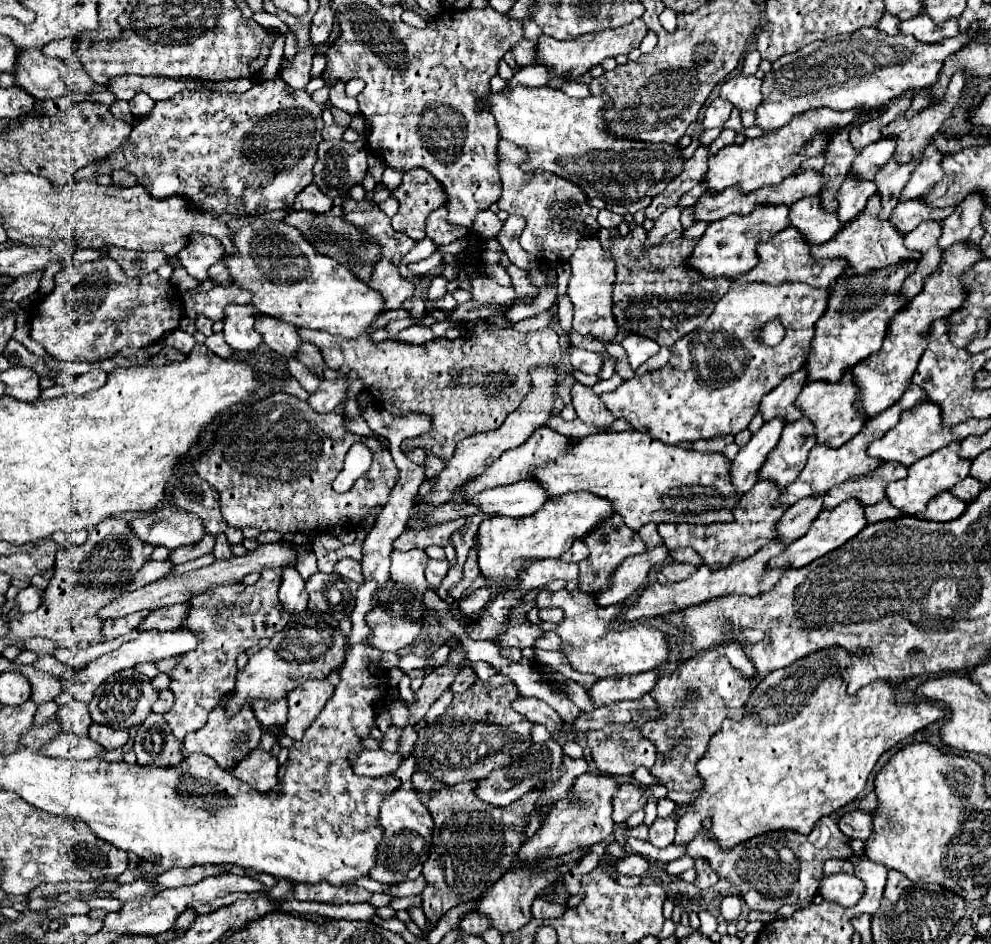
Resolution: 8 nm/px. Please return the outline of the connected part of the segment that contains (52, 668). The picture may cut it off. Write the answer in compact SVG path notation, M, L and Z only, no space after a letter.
M51 655L41 656L36 662L33 663L33 666L38 670L50 673L60 679L69 678L71 673L76 674L79 672L79 670L73 670L73 668L69 668L69 666L60 663Z

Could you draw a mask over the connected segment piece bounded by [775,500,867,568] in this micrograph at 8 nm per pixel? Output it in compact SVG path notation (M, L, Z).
M847 500L843 504L839 504L835 510L831 512L819 512L819 516L815 518L815 522L811 524L809 532L805 536L801 536L799 540L795 540L793 544L789 544L777 558L777 568L803 568L807 564L811 564L813 560L817 560L819 556L839 548L843 542L851 540L859 530L863 530L867 526L867 520L863 516L863 506L857 500Z

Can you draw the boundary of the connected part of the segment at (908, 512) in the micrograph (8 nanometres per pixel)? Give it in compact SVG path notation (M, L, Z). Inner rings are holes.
M955 442L955 444L949 444L947 448L941 448L939 452L933 452L931 456L925 456L923 460L917 460L911 468L907 468L907 476L903 480L887 484L885 496L905 516L915 516L915 514L925 510L927 502L933 496L937 496L941 492L947 492L959 480L967 478L969 468L971 468L971 460L965 460L965 458L959 456L959 442Z

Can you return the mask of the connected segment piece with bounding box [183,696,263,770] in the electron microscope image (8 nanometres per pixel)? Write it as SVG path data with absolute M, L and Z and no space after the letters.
M223 696L221 704L209 714L207 724L201 730L197 730L197 732L187 734L185 740L183 740L183 754L185 756L191 756L195 752L207 754L223 770L235 768L235 764L239 764L239 760L243 760L247 754L251 754L255 748L259 748L259 740L261 740L261 734L263 734L261 728L259 728L259 722L255 722L255 716L253 716L251 706L243 706L243 710L235 718L227 718L225 716L225 702L227 700L229 698Z

